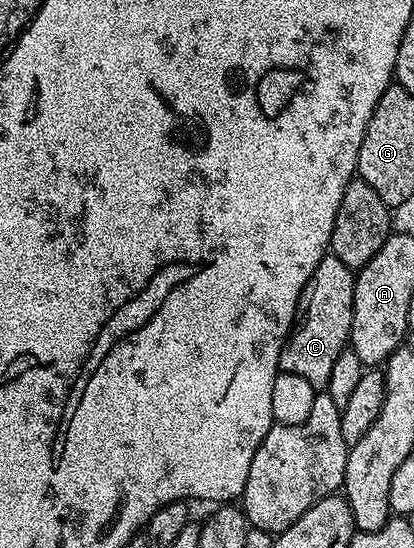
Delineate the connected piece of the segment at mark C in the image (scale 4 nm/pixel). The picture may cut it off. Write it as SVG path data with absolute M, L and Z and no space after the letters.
M327 254L319 262L319 266L315 266L307 288L303 315L296 321L288 340L281 348L279 369L302 376L311 386L321 390L328 385L335 361L339 359L339 354L347 351L349 344L355 302L354 269L344 265L337 256Z

